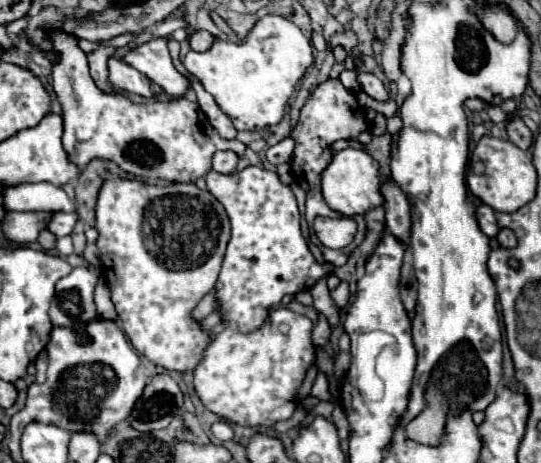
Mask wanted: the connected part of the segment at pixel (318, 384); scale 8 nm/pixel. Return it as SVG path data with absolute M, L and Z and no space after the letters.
M323 372L317 374L317 378L313 382L313 388L311 388L311 396L321 398L321 400L329 400L329 384L327 384L327 378L325 378Z

